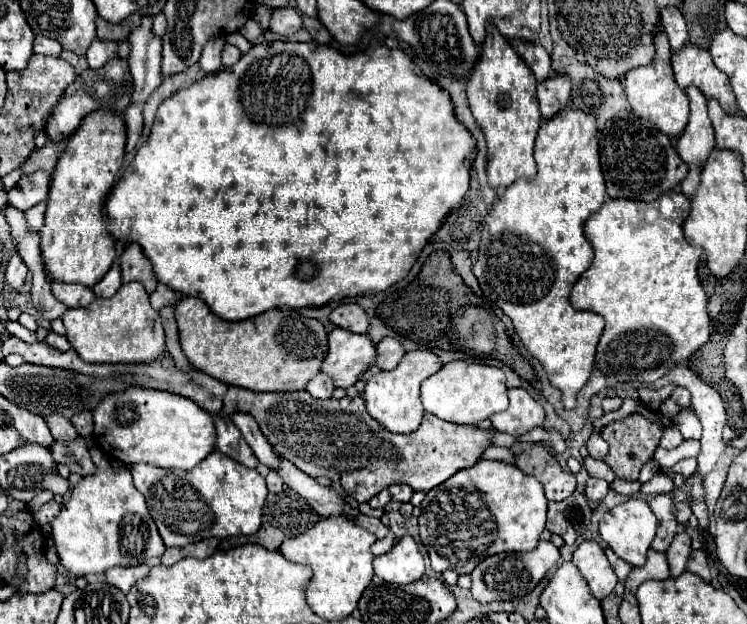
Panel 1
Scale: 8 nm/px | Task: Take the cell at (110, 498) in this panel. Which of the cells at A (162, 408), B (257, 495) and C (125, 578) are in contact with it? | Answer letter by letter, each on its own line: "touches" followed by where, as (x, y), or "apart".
A: touches (102, 450)
B: touches (147, 507)
C: touches (122, 566)

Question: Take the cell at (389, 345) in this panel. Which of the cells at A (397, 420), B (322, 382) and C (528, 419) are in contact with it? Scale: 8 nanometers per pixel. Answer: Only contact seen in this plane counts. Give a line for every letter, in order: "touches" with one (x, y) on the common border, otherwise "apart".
A: touches (396, 365)
B: apart
C: apart

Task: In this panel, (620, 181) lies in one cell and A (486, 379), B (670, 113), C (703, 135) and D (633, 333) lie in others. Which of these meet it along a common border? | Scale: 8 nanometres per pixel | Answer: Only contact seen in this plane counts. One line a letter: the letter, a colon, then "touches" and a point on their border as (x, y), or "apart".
A: apart
B: touches (653, 124)
C: touches (683, 161)
D: touches (621, 198)

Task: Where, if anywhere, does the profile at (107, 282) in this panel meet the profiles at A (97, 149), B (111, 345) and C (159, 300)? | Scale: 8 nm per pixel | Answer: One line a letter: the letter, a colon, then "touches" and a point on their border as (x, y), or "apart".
A: touches (105, 274)
B: touches (113, 294)
C: apart

